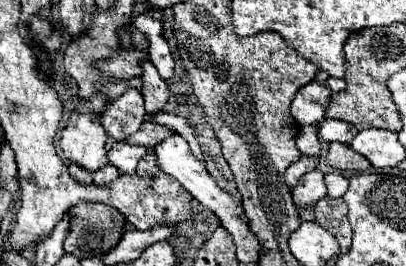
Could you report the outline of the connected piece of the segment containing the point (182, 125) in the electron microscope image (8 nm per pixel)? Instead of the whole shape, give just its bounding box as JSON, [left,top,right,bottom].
[151,112,203,160]

